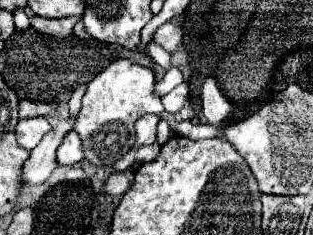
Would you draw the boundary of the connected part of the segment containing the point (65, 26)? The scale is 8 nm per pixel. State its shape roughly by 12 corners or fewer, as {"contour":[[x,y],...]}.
{"contour":[[34,17],[32,27],[52,37],[70,37],[82,17]]}

